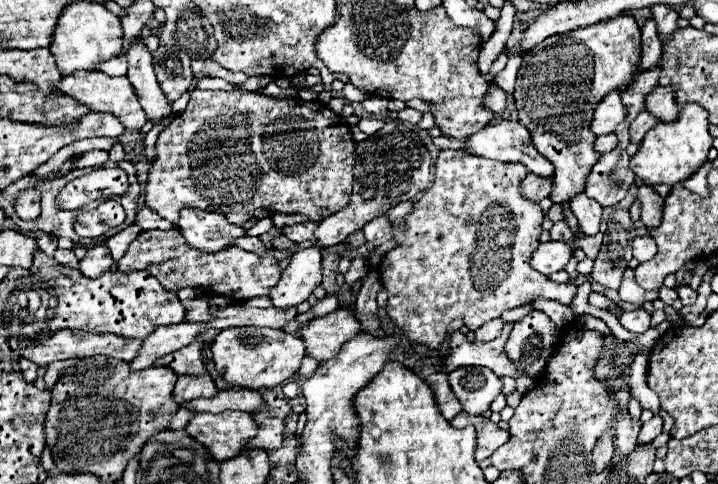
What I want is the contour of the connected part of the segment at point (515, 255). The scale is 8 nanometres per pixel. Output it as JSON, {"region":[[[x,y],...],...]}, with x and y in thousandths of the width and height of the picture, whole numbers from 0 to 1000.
{"region":[[[614,310],[611,314],[611,326],[606,335],[606,372],[603,372],[603,384],[584,409],[575,417],[575,434],[572,442],[567,442],[561,450],[561,467],[547,467],[545,479],[547,479],[547,496],[550,496],[550,512],[545,512],[533,533],[531,533],[531,545],[528,545],[528,570],[531,570],[531,587],[536,591],[536,599],[542,603],[542,620],[539,620],[539,649],[547,657],[547,665],[564,682],[564,694],[570,698],[570,707],[584,707],[584,711],[592,711],[595,719],[606,723],[617,711],[620,694],[623,694],[623,674],[634,661],[634,657],[642,657],[648,678],[650,682],[664,682],[667,674],[673,674],[675,665],[681,661],[689,661],[695,657],[703,640],[712,640],[712,636],[720,636],[720,632],[728,632],[745,616],[765,616],[765,620],[776,620],[781,628],[795,628],[798,612],[804,607],[804,595],[795,587],[795,583],[770,583],[765,579],[759,566],[748,562],[740,545],[737,545],[737,529],[745,521],[745,512],[751,512],[751,483],[753,483],[753,459],[756,459],[756,438],[751,430],[751,421],[745,417],[737,417],[731,413],[726,401],[723,401],[723,376],[731,368],[734,360],[734,347],[728,339],[703,339],[703,335],[692,335],[692,331],[681,331],[681,326],[673,326],[673,322],[653,322],[653,314],[645,314],[645,310]]]}

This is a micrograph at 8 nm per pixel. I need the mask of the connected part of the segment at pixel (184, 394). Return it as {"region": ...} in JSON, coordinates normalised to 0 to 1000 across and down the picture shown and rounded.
{"region":[[[291,773],[283,777],[249,777],[244,793],[244,831],[258,835],[272,822],[297,822],[302,818],[305,802],[299,798],[299,785]]]}

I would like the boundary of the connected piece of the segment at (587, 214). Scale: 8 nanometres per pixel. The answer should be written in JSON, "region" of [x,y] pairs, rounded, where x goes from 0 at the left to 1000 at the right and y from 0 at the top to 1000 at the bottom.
{"region":[[[804,401],[795,417],[795,438],[801,442],[801,450],[806,455],[806,467],[809,475],[818,483],[818,488],[829,488],[837,471],[837,421],[831,421],[829,413],[823,413],[820,405],[815,401]]]}

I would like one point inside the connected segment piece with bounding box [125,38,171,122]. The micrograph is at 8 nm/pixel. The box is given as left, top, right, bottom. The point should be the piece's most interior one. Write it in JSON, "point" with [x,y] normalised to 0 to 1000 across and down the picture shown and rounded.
{"point":[196,153]}

